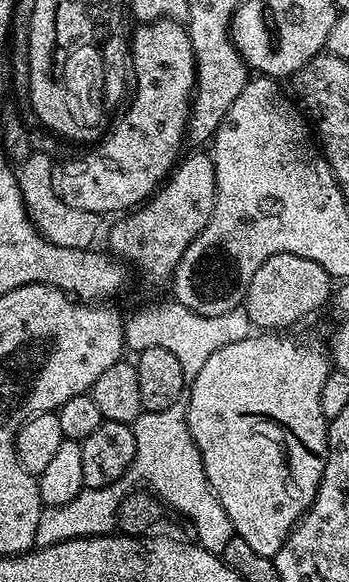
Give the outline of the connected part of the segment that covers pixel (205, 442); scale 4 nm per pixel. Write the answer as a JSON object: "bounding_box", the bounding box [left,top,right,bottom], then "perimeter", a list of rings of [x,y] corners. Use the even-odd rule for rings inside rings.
{"bounding_box":[185,333,333,557],"perimeter":[[[283,333],[257,335],[217,349],[201,365],[201,373],[190,380],[185,406],[189,433],[201,453],[205,477],[225,505],[235,534],[261,557],[273,557],[313,505],[325,473],[329,420],[321,409],[321,389],[333,364],[328,348],[315,339],[286,339]]]}

